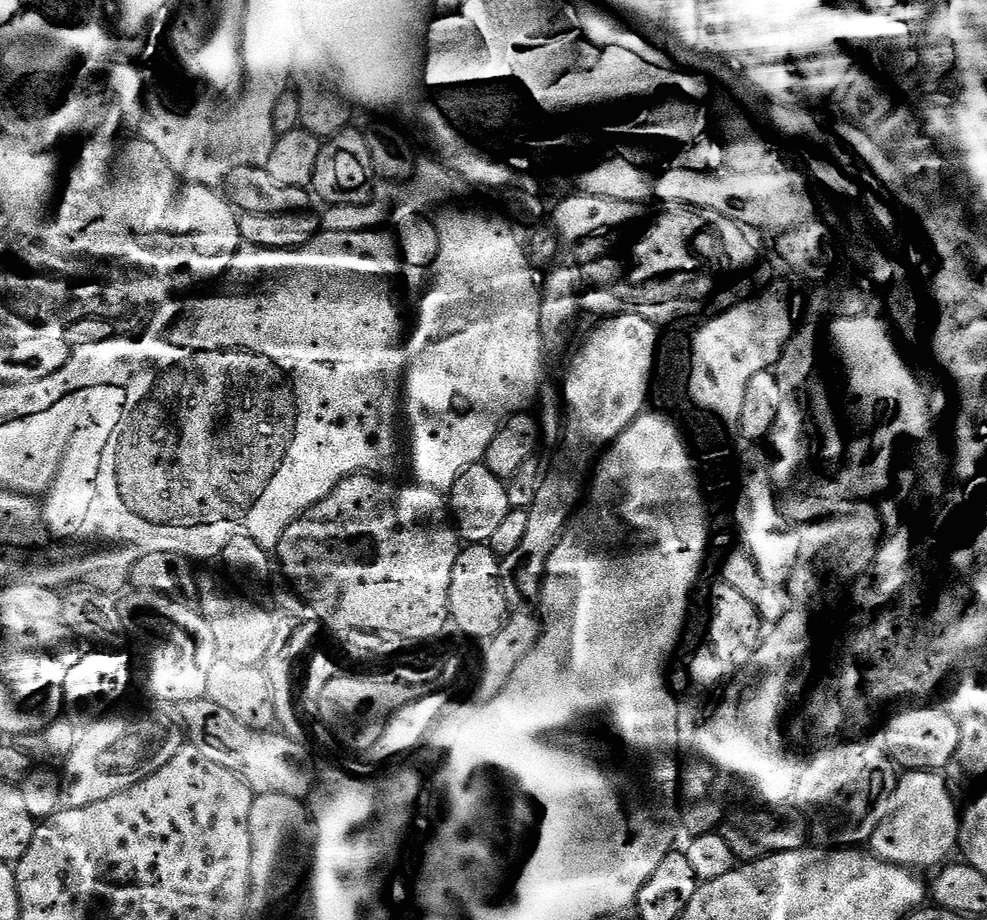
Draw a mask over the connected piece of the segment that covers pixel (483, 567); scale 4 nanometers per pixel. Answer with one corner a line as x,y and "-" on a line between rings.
487,543
469,544
461,551
454,566
448,612
456,615
457,622
464,627
463,635
469,641
487,642
494,639
509,615
500,585
500,561
501,557
495,556

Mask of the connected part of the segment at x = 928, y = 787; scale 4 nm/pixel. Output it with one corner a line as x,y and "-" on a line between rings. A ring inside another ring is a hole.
908,770
897,779
886,818
878,822
870,841
872,855
882,863
896,864
899,868
909,870
936,870
949,859
947,856
952,851
957,851
962,812
959,807
956,809
956,804
948,793
948,784
940,776
943,775
936,770

